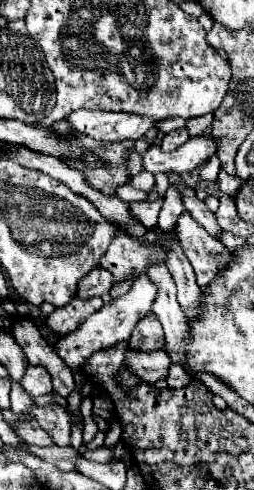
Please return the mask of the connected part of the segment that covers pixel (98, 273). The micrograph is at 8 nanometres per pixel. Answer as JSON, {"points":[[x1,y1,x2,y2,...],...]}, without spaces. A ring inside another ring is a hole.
{"points":[[95,266,95,270,91,270,91,274,85,274,79,280,77,286,77,296,79,298,95,298,95,296,103,296,111,290,111,286,115,284,115,280,111,278,109,270,103,270,101,266]]}

